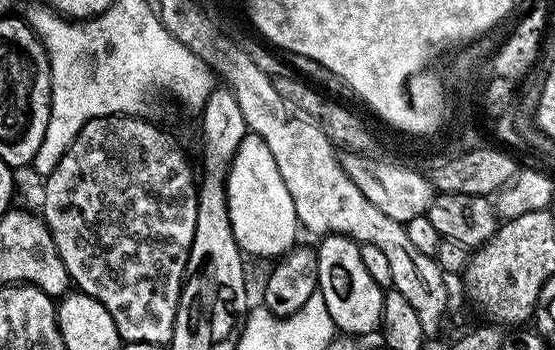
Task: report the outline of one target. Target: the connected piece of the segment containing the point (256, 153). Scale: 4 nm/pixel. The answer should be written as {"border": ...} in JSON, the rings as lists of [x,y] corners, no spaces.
{"border":[[[251,134],[244,137],[232,160],[227,186],[230,226],[241,253],[280,258],[292,251],[298,233],[294,202],[286,182],[282,182],[282,174],[278,174],[278,162],[274,162],[274,154],[270,154],[262,138]]]}

